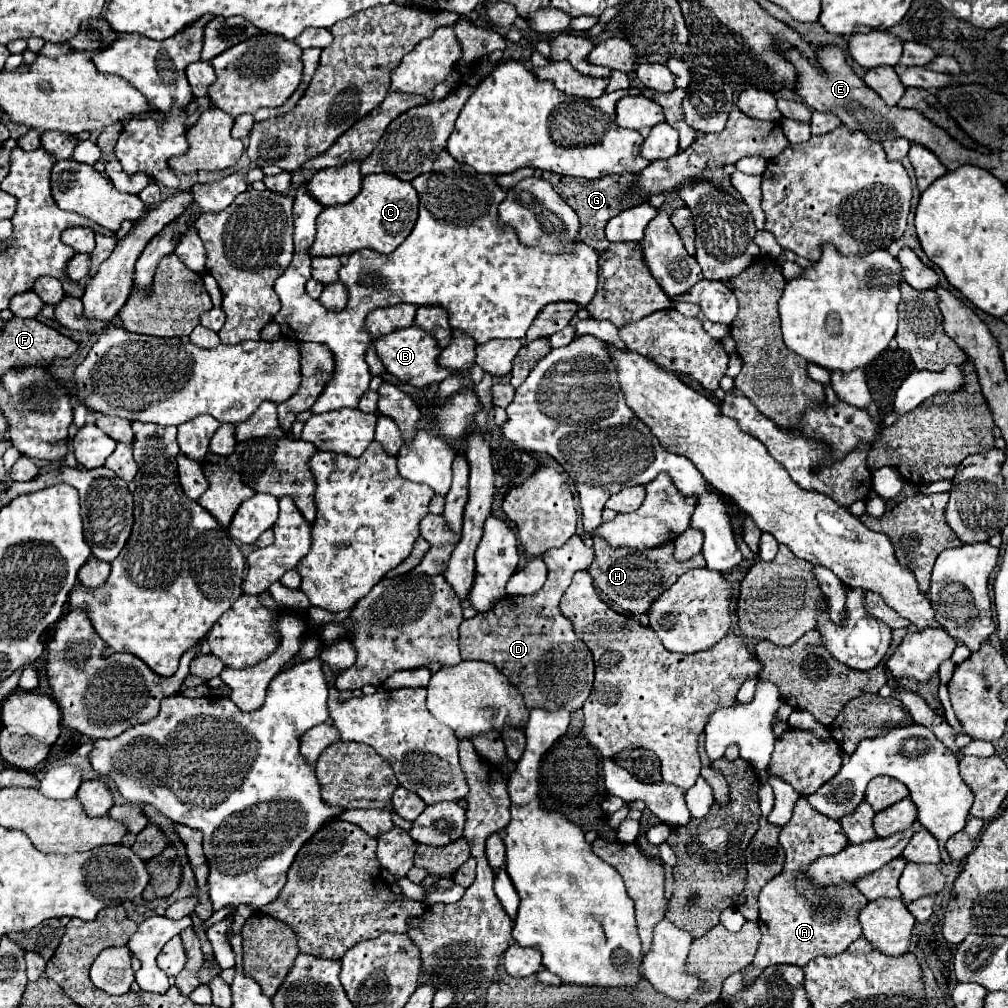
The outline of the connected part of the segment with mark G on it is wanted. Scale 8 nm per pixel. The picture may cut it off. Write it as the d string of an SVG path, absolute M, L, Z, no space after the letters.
M543 172L541 176L543 180L547 180L549 184L553 184L555 192L563 196L563 200L577 212L579 220L581 220L581 230L577 240L585 242L587 246L595 248L597 252L603 252L609 248L609 240L605 238L605 224L609 218L617 216L619 212L643 204L641 198L627 198L627 192L631 188L631 184L635 182L633 174L623 174L623 176L605 176L599 180L585 180L585 178L569 178L569 176L561 176L561 174L553 174L553 172Z

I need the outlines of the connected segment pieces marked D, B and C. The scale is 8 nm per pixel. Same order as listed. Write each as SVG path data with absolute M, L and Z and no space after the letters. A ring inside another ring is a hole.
M571 536L555 550L547 550L543 554L543 562L549 568L549 576L537 594L505 596L489 612L479 612L477 616L461 622L461 658L495 664L523 694L529 710L579 710L591 694L593 658L589 648L575 636L571 622L559 612L559 600L571 584L573 574L589 568L591 560L593 548L587 548L579 536ZM539 660L543 660L543 672L537 672Z
M409 326L409 328L401 328L401 330L395 330L393 334L385 334L381 338L377 338L373 342L375 350L377 350L377 356L379 360L383 362L385 370L389 374L393 374L399 382L405 382L409 386L429 386L433 382L441 382L445 380L447 376L453 374L453 370L447 370L447 368L441 368L437 364L437 356L439 356L439 346L437 342L425 332L421 330L419 326Z
M369 174L363 178L361 192L345 206L329 206L317 216L317 234L311 256L343 256L369 248L379 254L393 252L413 230L417 220L417 192L409 182L391 174Z

